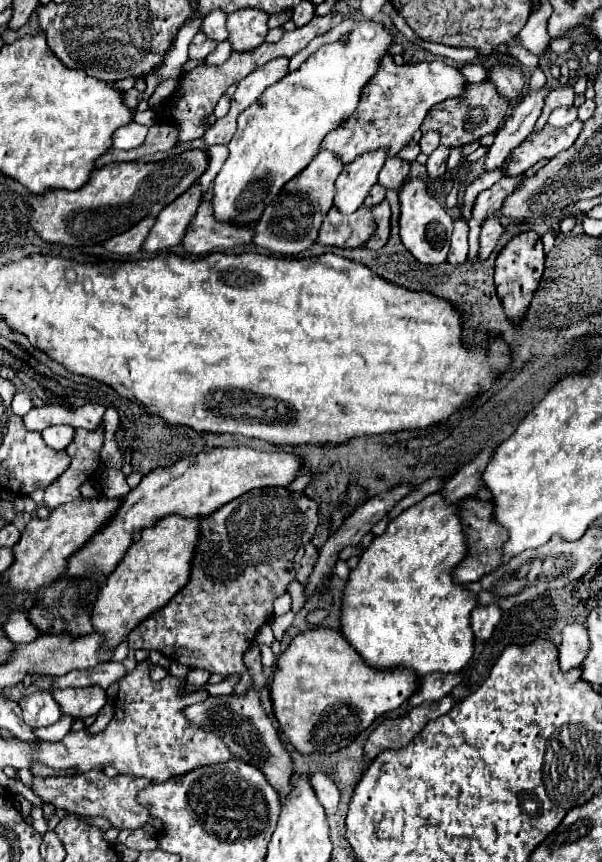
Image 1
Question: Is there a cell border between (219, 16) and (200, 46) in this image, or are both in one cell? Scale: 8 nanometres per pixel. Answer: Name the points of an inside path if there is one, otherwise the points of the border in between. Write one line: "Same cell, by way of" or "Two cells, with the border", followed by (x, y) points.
Two cells, with the border (200, 30), (207, 37), (209, 37), (209, 39), (214, 39), (218, 42)

